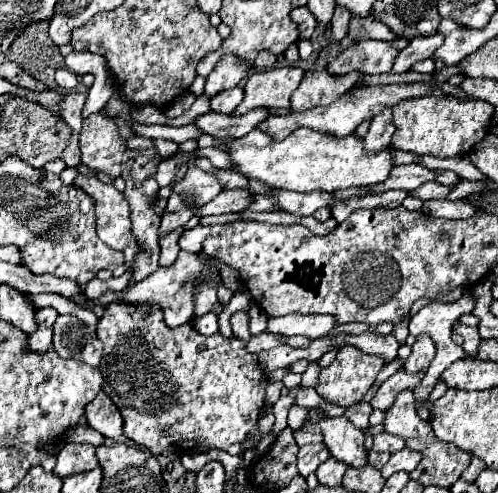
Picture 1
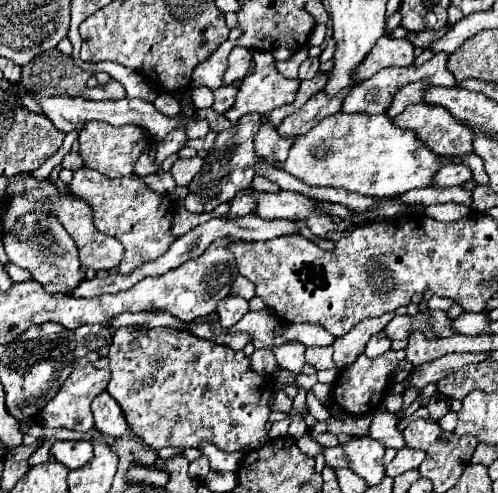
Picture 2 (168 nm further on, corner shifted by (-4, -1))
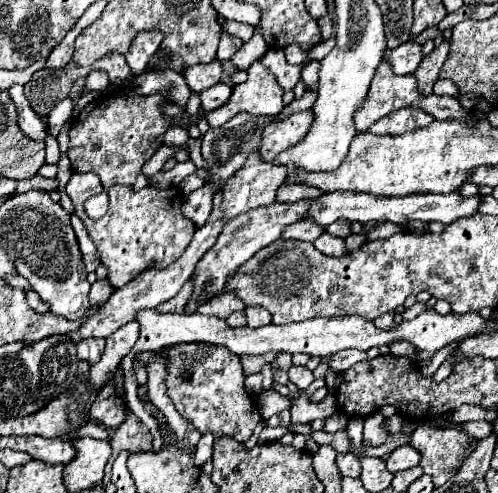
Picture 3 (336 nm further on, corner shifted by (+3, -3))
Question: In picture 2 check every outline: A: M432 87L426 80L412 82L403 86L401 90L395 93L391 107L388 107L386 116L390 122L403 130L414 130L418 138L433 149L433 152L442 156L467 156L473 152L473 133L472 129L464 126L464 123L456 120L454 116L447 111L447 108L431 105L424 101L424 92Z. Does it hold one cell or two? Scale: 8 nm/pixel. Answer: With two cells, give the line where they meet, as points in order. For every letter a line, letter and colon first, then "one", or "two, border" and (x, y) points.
A: two, border (423, 101), (407, 105), (390, 119)

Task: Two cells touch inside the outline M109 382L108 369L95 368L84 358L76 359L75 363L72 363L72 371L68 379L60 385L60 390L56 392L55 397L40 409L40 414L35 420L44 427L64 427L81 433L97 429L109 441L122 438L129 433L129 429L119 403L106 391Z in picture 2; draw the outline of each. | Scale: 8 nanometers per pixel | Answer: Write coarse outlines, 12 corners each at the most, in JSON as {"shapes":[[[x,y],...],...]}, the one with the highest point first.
{"shapes":[[[84,358],[36,421],[88,432],[92,403],[106,391],[110,371]],[[109,392],[92,403],[94,429],[107,440],[129,433],[119,403]]]}

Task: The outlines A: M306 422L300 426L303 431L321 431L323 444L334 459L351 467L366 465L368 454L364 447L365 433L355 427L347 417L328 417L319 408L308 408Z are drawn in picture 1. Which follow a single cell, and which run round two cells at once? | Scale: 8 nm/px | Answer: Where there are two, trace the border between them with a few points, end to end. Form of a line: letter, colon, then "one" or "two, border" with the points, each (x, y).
A: one

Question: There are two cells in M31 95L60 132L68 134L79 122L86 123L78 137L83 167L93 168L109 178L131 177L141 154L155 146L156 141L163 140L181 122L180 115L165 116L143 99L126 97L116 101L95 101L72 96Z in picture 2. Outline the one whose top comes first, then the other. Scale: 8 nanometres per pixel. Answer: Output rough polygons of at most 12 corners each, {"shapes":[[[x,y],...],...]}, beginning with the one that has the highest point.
{"shapes":[[[32,93],[68,134],[79,122],[147,128],[160,141],[181,122],[131,97],[95,101]],[[86,122],[83,167],[131,177],[155,146],[147,128]]]}

